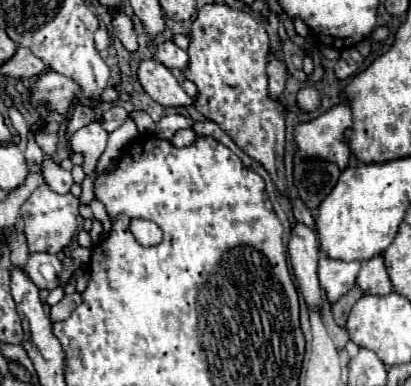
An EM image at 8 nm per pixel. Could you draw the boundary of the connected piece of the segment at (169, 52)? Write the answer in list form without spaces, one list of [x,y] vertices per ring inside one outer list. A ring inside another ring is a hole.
[[[162,42],[156,50],[156,60],[166,64],[166,68],[178,68],[178,70],[186,70],[188,68],[188,52],[180,50],[174,42]]]

